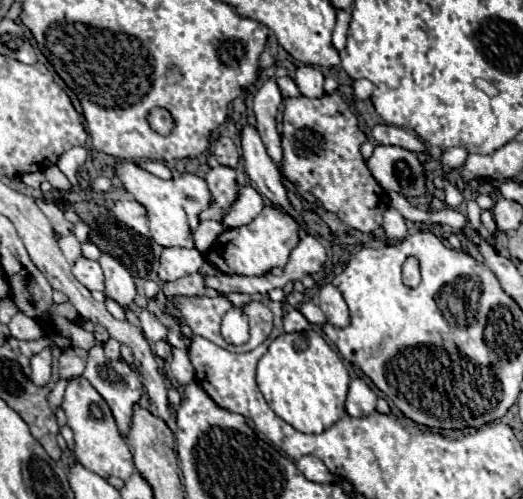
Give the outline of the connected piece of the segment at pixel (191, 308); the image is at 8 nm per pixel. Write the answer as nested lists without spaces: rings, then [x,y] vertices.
[[[222,294],[216,298],[208,296],[172,296],[166,298],[166,308],[186,324],[198,336],[212,336],[212,342],[230,352],[248,352],[262,342],[246,342],[242,346],[232,346],[220,336],[220,320],[232,308],[230,300]]]

